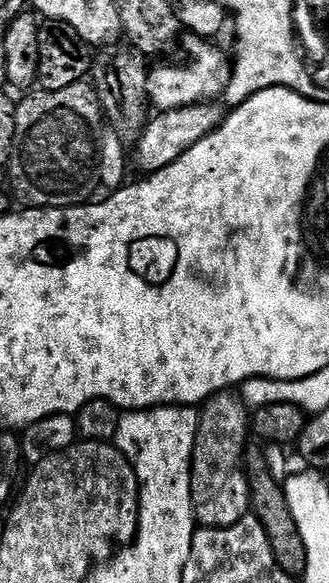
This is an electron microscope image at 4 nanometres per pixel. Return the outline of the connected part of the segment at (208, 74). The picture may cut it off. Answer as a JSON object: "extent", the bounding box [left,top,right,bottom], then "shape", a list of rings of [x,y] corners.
{"extent":[147,35,233,113],"shape":[[[184,35],[182,44],[187,55],[184,64],[159,64],[156,68],[154,65],[147,73],[147,99],[156,113],[215,102],[227,91],[233,67],[228,53],[226,56],[215,42],[201,36]]]}

